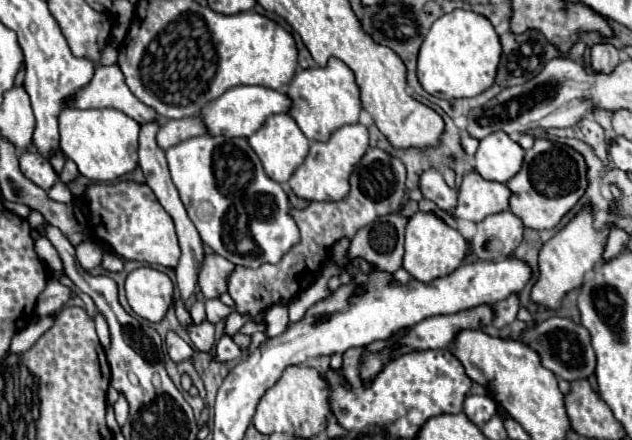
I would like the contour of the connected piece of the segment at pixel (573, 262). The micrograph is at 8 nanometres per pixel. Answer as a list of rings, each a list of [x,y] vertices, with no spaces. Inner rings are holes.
[[[587,206],[585,210],[581,210],[563,230],[559,230],[543,248],[539,254],[539,280],[533,286],[531,298],[547,308],[559,308],[563,296],[573,290],[579,288],[583,284],[583,276],[601,260],[605,242],[609,236],[609,226],[605,226],[601,232],[593,228],[593,212]]]

